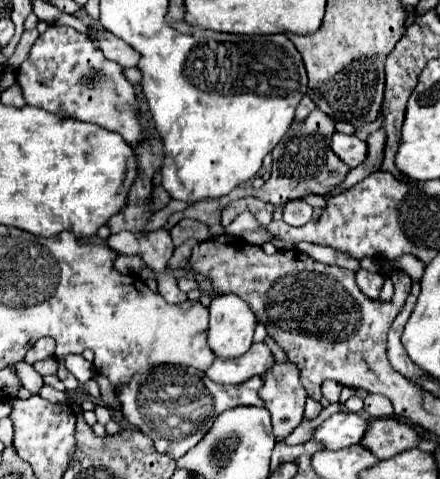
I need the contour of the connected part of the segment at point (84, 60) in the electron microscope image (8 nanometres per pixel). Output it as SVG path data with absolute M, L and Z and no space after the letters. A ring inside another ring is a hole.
M50 26L44 34L38 36L36 44L30 50L30 56L18 68L16 80L22 86L22 92L24 92L28 106L36 106L36 108L48 110L52 114L60 112L62 116L68 116L68 118L76 118L76 120L104 126L106 130L118 132L128 144L132 144L132 146L140 144L144 128L138 122L134 86L124 78L120 64L104 58L104 54L96 48L96 44L90 36L78 32L70 26Z

